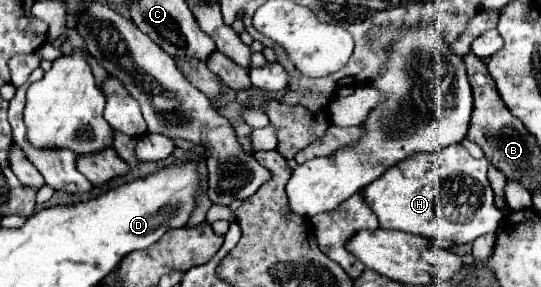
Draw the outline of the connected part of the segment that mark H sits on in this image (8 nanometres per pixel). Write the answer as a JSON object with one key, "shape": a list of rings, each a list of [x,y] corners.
{"shape":[[[450,145],[438,153],[420,153],[408,161],[400,161],[384,177],[364,187],[362,195],[382,229],[398,229],[464,245],[486,233],[494,233],[500,225],[500,211],[494,207],[494,191],[486,169],[486,157],[474,159],[462,145]]]}

